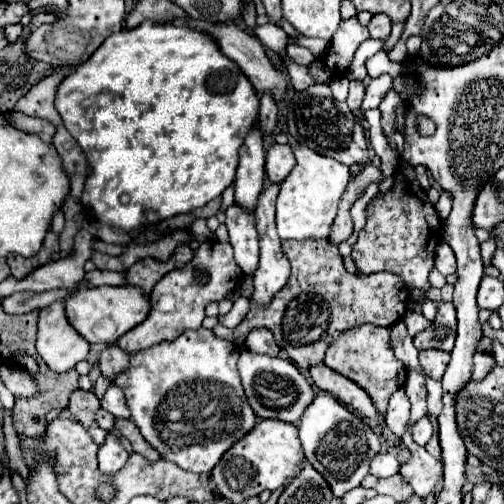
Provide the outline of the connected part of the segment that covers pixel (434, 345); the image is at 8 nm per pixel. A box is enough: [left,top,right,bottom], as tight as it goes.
[414,292,456,352]

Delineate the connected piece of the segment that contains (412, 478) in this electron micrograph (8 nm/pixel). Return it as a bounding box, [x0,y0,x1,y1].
[400,428,442,498]

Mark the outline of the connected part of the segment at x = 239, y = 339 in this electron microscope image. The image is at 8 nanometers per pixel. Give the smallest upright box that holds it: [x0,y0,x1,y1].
[212,240,410,368]

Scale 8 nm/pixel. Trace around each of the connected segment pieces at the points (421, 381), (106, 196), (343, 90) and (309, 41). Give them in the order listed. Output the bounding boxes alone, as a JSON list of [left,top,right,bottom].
[[404,370,426,428],[56,20,260,232],[330,77,349,102],[296,36,330,56]]

